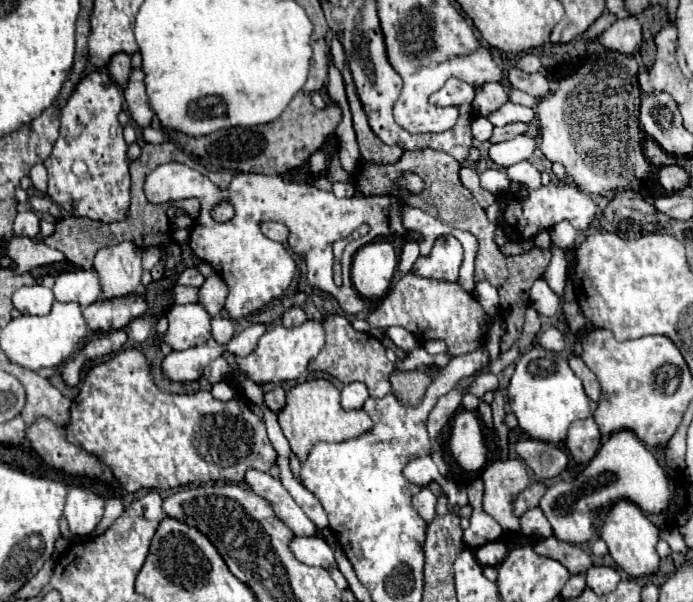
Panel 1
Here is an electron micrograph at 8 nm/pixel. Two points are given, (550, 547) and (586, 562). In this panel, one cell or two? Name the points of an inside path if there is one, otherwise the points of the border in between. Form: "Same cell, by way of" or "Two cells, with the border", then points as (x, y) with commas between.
Same cell, by way of (568, 549)

